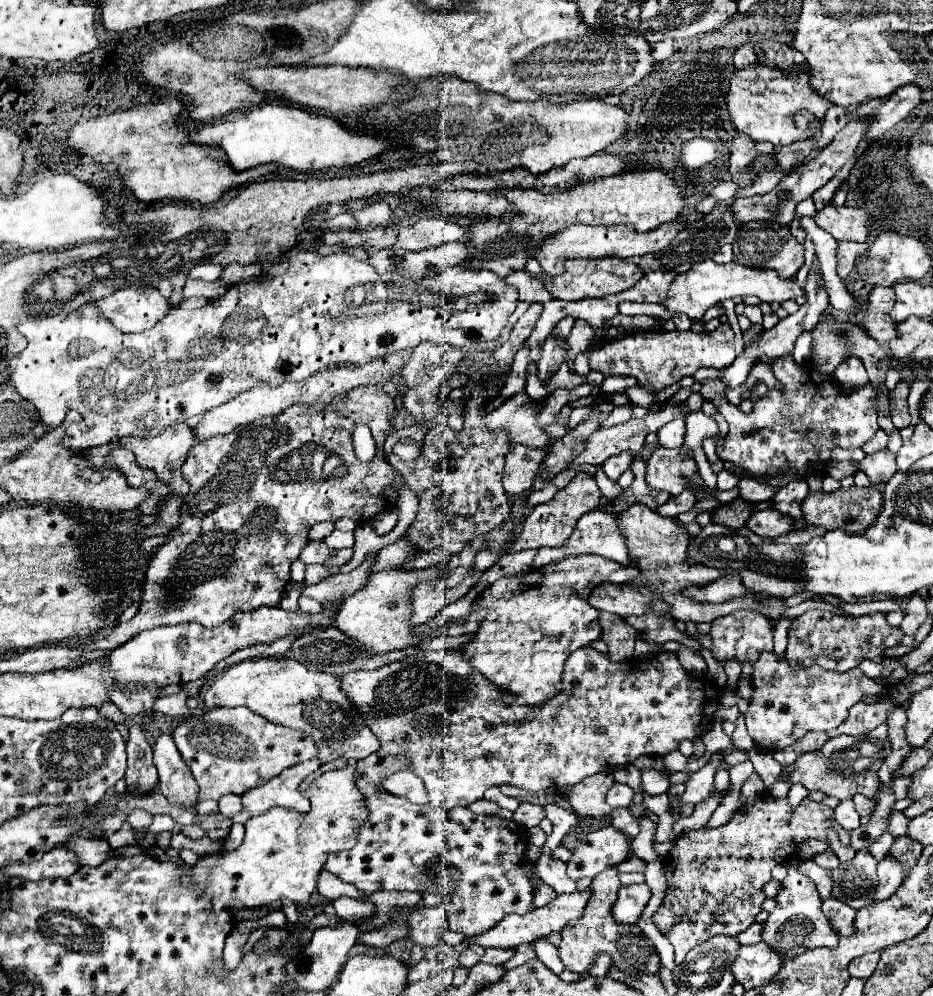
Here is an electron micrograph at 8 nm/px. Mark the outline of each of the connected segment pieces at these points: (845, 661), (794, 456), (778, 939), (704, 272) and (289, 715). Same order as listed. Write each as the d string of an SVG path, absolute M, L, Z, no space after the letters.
M809 610L803 616L795 618L789 630L789 646L787 646L787 658L793 666L807 666L807 664L821 664L829 670L847 672L851 668L857 668L861 660L873 660L881 662L883 652L889 646L895 646L901 642L901 630L887 624L885 614L871 614L871 616L835 616L831 612L823 610Z
M791 356L781 362L771 362L771 366L783 388L769 390L765 398L755 402L755 408L749 414L727 402L727 386L721 380L703 384L703 398L711 400L729 424L725 446L719 452L721 460L739 464L751 472L751 476L777 476L779 468L805 470L811 462L823 466L829 462L829 454L835 446L863 446L875 436L879 427L877 408L873 404L877 390L871 384L845 394L837 382L833 384L833 378L819 374L813 368L807 372L803 366L797 366Z
M793 862L795 866L789 864L787 878L785 878L785 890L779 892L777 896L777 906L769 914L765 928L763 928L763 940L773 946L779 954L785 954L785 958L795 958L803 954L805 950L819 948L819 946L837 946L839 934L833 930L829 918L821 912L821 898L817 892L817 886L799 872L799 864Z
M705 260L693 264L693 268L687 270L685 274L675 276L673 284L669 286L669 298L665 302L665 308L671 312L683 312L691 320L701 320L707 308L719 304L725 298L735 298L735 296L757 296L763 302L773 302L773 300L785 302L803 296L803 290L793 278L781 278L771 268L751 268L739 262L717 264L713 260Z
M255 658L217 674L215 682L203 692L203 704L207 708L245 706L273 724L299 728L313 738L325 764L337 758L361 760L381 748L379 738L365 726L365 718L357 714L357 708L345 696L339 678L333 674L309 670L295 658Z

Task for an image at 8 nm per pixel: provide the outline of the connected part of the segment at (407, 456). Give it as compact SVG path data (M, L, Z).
M399 442L399 444L393 446L393 452L395 452L401 460L415 460L415 458L421 454L421 448L419 448L417 442L411 442L411 444Z

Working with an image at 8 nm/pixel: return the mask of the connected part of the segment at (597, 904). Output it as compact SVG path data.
M605 870L593 880L593 884L591 884L593 894L585 906L583 916L579 920L575 920L571 926L565 926L565 930L561 930L563 940L559 946L559 958L567 970L577 972L581 976L591 968L591 964L597 960L599 954L611 956L611 962L621 972L659 974L661 960L659 960L659 954L655 950L655 944L641 932L641 928L637 924L619 924L611 916L611 908L617 900L617 892L621 888L617 874L619 874L617 870Z

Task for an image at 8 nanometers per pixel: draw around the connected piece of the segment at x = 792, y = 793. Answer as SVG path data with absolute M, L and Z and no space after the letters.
M795 784L795 786L789 790L789 794L787 794L787 796L789 796L791 806L799 806L799 804L801 804L801 800L809 796L809 790L807 790L803 784Z

